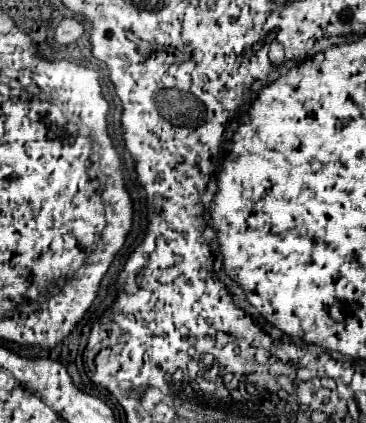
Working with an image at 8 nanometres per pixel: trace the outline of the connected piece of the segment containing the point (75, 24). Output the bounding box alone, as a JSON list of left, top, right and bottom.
[56,19,86,43]

